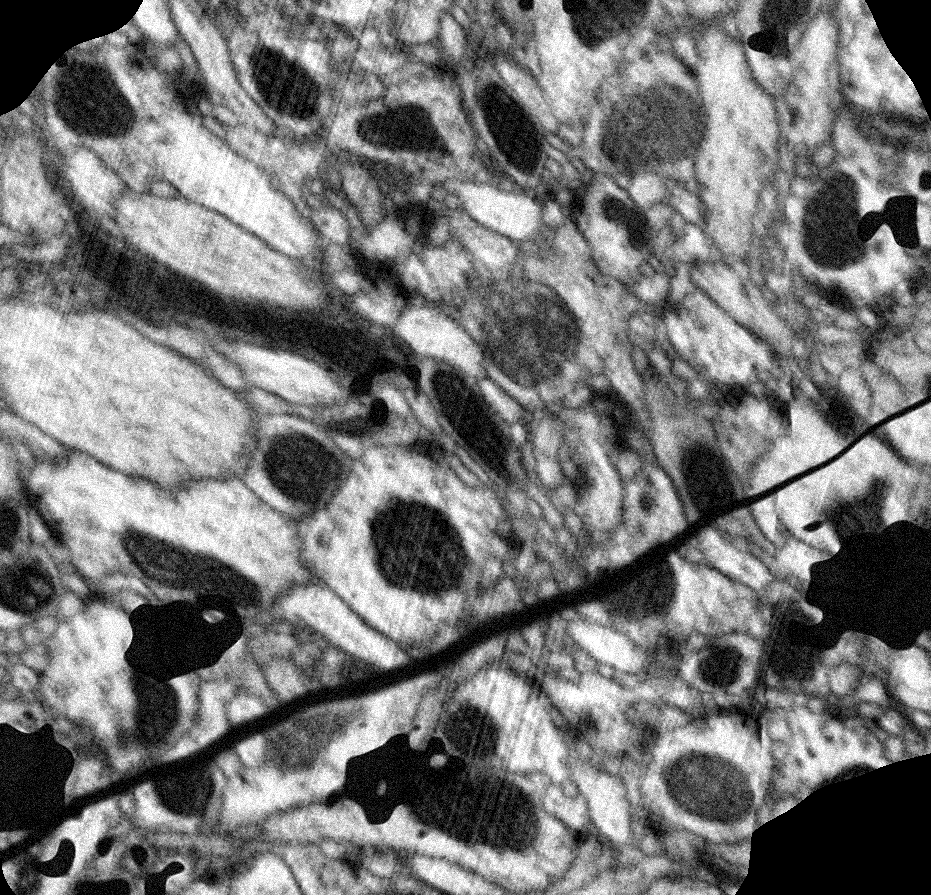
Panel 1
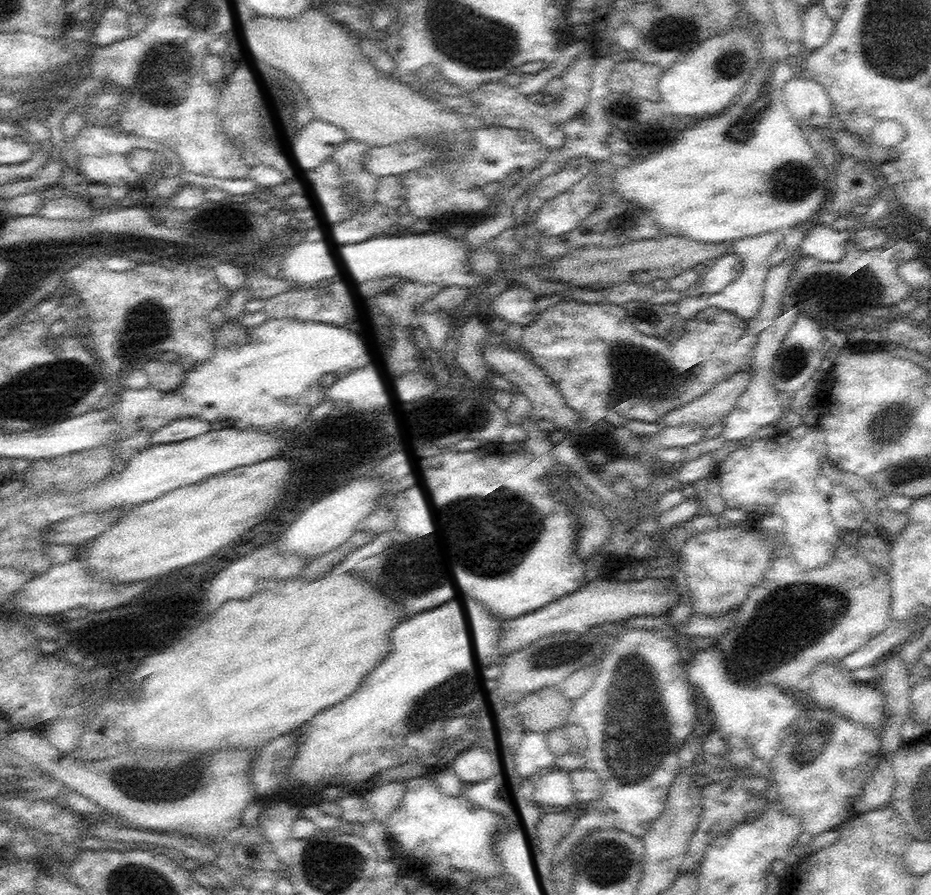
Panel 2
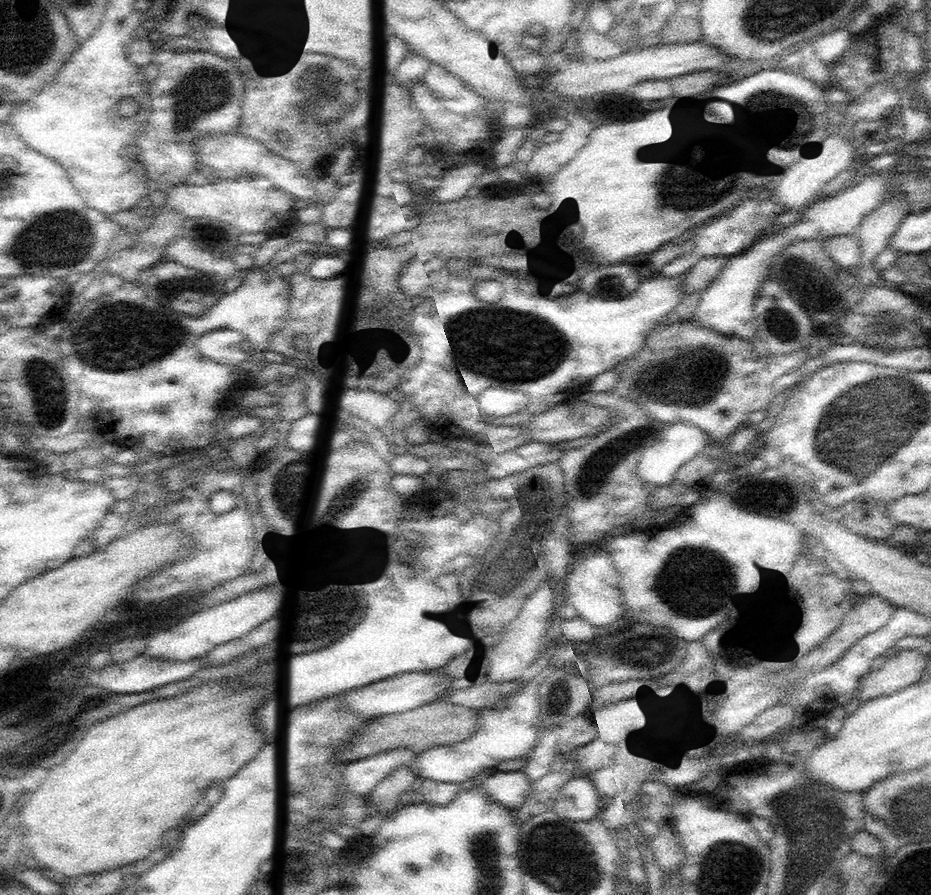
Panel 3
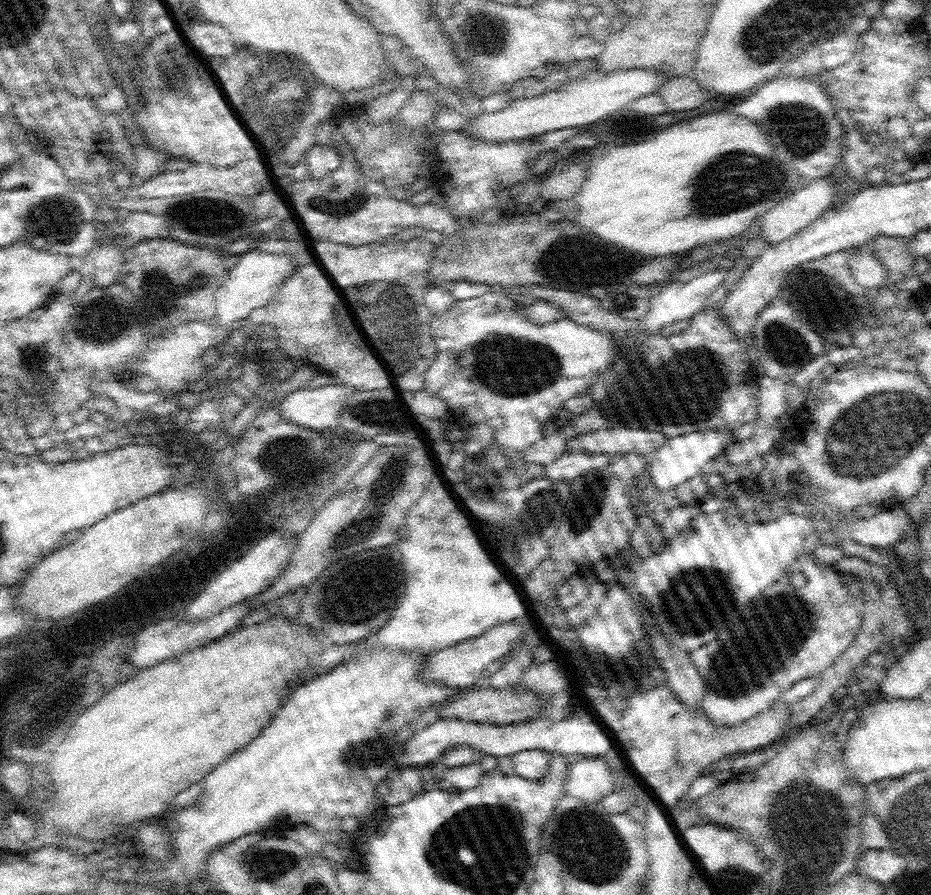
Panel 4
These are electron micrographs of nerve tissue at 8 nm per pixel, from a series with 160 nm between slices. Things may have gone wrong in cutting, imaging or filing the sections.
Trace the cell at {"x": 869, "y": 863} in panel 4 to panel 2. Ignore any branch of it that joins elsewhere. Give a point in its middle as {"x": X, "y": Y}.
{"x": 921, "y": 857}

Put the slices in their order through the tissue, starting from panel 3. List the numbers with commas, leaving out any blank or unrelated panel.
3, 4, 1, 2

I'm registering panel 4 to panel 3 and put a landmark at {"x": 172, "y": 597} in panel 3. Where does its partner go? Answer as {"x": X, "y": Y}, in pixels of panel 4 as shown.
{"x": 159, "y": 580}

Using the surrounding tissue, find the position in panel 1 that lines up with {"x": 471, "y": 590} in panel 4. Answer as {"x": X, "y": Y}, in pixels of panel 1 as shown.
{"x": 342, "y": 553}

